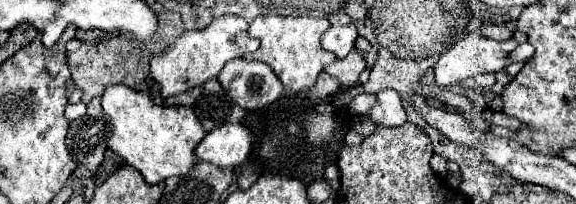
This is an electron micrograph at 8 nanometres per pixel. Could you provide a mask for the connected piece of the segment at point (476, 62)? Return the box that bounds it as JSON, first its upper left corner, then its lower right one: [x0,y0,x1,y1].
[435,34,517,88]

